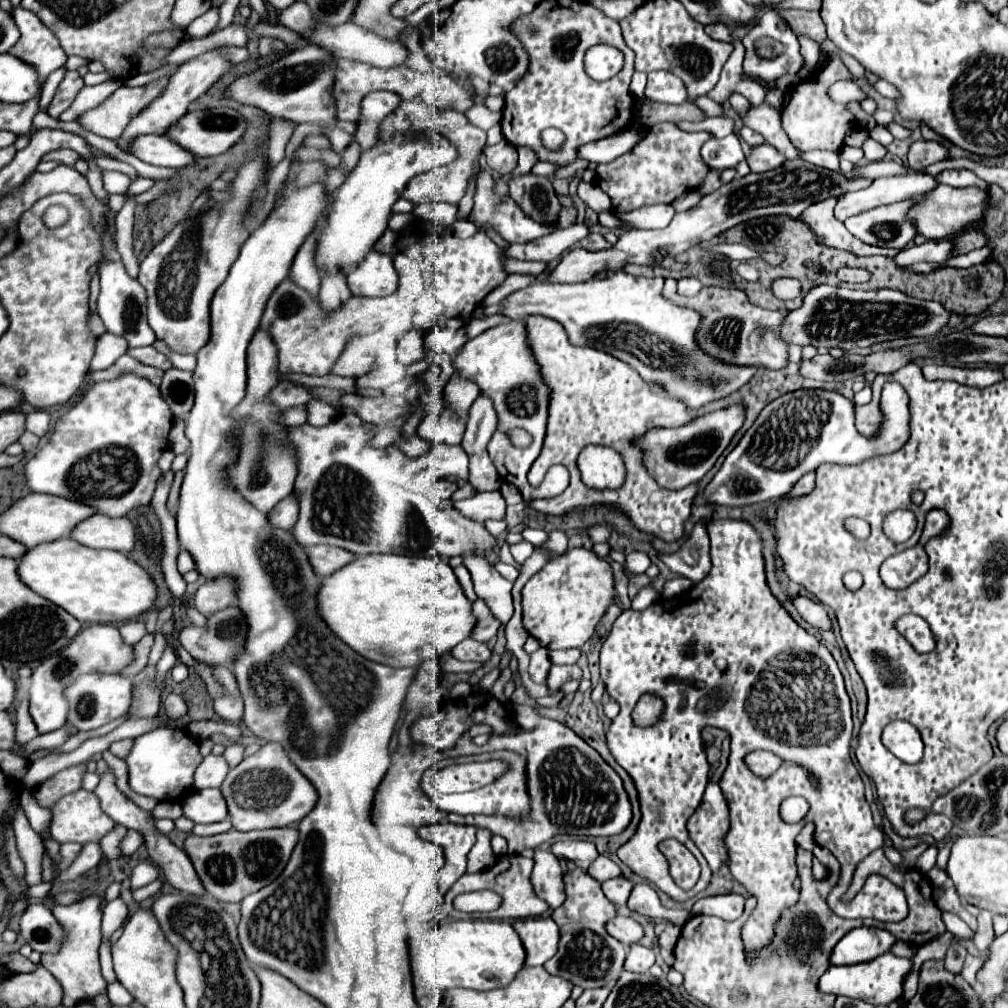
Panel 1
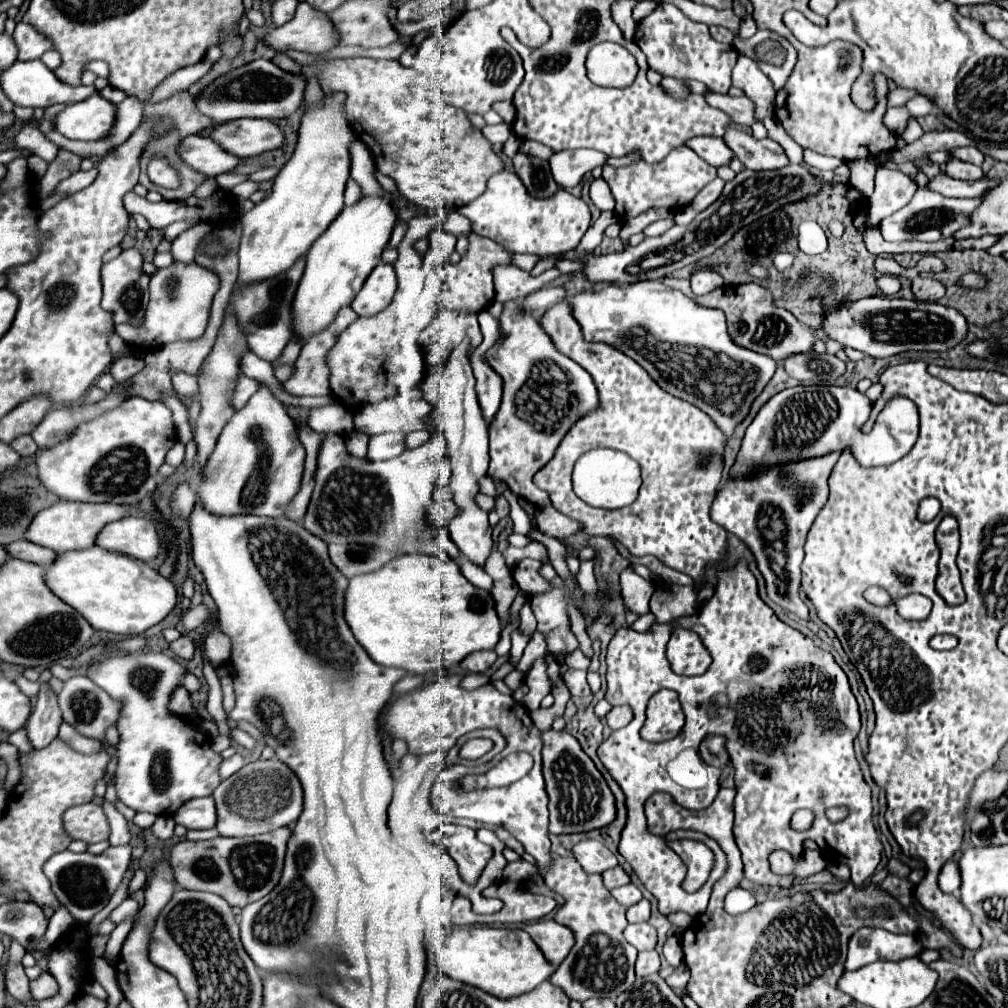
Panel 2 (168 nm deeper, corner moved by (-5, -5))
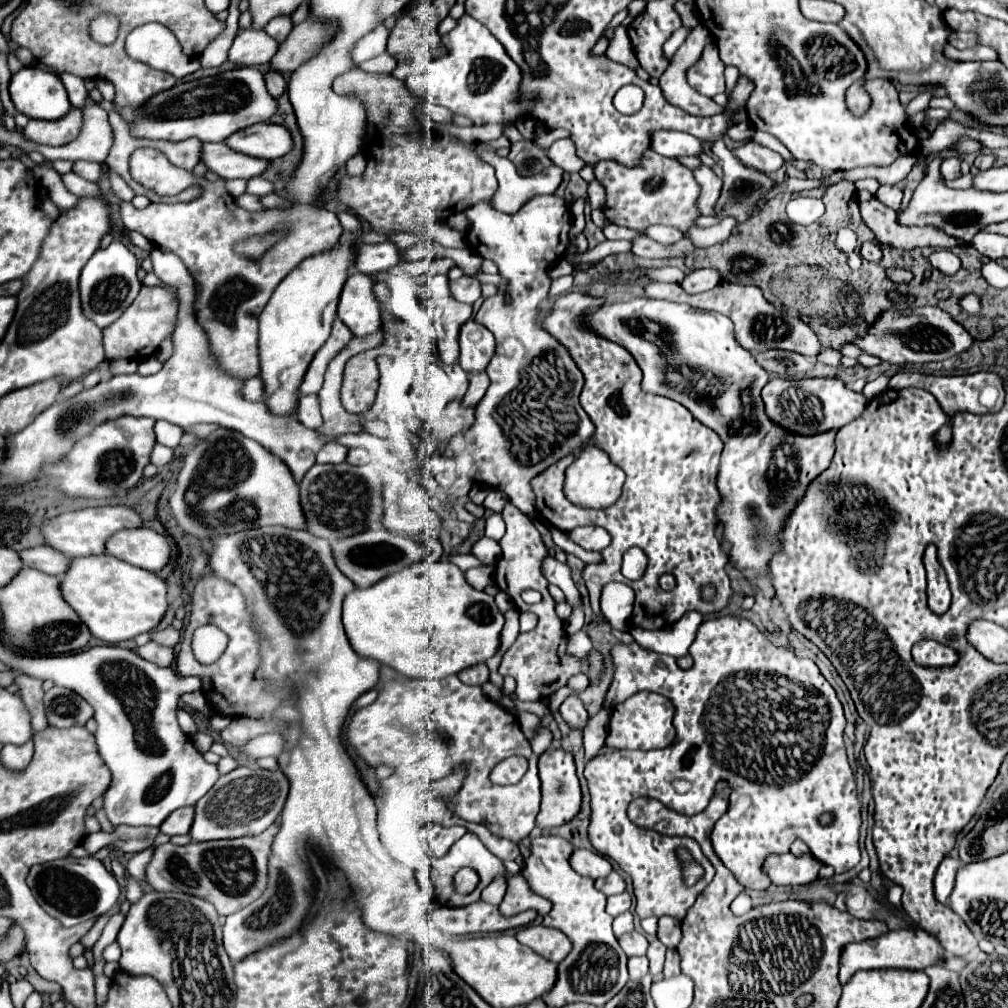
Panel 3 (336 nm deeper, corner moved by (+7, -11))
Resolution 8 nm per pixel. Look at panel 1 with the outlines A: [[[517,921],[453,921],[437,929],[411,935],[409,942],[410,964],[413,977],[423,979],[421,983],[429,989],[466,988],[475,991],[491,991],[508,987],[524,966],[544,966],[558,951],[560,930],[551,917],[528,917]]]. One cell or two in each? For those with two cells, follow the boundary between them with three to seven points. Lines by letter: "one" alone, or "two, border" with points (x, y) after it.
A: two, border (512, 921), (511, 926), (518, 934), (525, 952), (525, 965)

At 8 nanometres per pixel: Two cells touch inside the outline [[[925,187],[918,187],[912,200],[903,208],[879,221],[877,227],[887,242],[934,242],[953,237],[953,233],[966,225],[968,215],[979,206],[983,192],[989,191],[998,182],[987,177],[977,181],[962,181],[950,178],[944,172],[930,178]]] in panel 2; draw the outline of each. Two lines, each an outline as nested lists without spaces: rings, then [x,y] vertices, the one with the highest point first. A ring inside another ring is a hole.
[[[944,172],[930,178],[925,186],[926,189],[938,193],[947,198],[978,198],[982,197],[983,192],[989,191],[998,182],[987,177],[977,181],[962,181],[950,178]]]
[[[918,187],[912,200],[906,206],[879,221],[877,227],[879,227],[881,236],[887,242],[934,242],[943,240],[953,237],[956,230],[966,225],[968,215],[979,206],[979,201],[980,197],[969,199],[947,198],[925,187]]]

